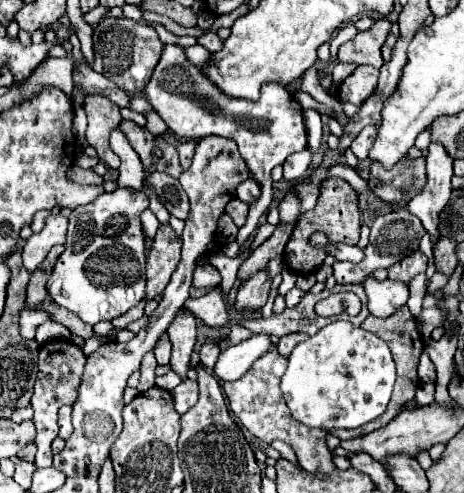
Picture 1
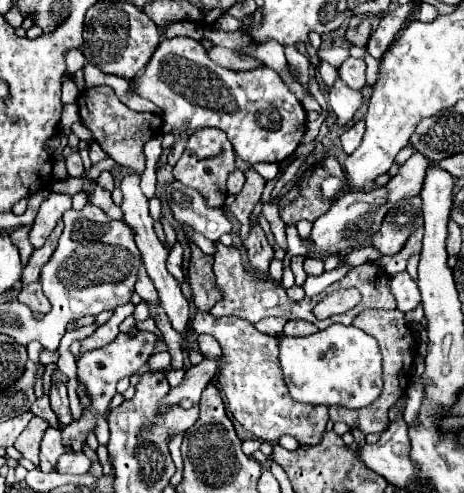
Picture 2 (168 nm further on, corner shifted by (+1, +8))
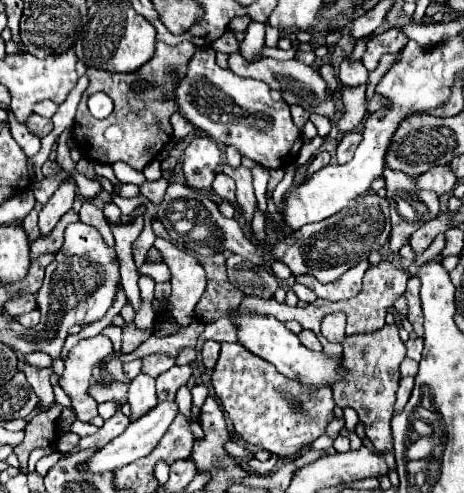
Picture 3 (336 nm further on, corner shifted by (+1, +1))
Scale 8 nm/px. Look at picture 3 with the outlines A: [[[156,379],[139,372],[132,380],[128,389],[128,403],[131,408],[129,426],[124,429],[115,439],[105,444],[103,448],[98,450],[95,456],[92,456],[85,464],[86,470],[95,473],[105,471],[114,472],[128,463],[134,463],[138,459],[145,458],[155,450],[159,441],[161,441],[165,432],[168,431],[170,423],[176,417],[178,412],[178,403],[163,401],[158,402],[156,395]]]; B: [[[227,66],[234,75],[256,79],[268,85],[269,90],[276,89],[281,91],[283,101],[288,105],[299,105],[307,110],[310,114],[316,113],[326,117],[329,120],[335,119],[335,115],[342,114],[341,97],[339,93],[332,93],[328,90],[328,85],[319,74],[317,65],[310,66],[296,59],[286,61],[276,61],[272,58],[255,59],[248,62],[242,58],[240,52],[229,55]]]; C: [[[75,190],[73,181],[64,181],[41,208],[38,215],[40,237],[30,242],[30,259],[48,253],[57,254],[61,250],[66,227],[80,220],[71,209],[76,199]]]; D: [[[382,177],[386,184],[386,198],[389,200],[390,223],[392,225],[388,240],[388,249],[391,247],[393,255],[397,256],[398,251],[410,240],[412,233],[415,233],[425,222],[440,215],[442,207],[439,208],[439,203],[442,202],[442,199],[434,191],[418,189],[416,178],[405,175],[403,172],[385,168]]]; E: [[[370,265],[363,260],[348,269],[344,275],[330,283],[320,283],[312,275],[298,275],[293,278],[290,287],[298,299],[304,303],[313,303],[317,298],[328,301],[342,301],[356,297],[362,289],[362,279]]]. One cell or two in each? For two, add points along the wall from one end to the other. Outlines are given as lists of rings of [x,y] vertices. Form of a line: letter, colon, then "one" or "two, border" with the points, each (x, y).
A: two, border (158, 403), (138, 418), (130, 421)
B: one
C: two, border (71, 209), (49, 232), (40, 235)
D: one
E: two, border (293, 282), (296, 281), (304, 284), (318, 297)

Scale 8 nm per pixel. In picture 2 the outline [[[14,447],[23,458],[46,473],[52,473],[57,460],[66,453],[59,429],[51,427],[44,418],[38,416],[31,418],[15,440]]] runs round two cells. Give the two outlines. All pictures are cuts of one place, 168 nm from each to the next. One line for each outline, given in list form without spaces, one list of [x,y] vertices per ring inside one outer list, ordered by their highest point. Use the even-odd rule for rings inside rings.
[[[34,416],[14,442],[14,447],[19,450],[21,456],[35,465],[40,464],[40,443],[45,429],[49,426],[44,418]]]
[[[47,427],[40,443],[40,464],[37,467],[43,472],[52,473],[53,467],[56,467],[57,460],[63,453],[66,453],[66,449],[61,440],[61,432],[57,428]]]

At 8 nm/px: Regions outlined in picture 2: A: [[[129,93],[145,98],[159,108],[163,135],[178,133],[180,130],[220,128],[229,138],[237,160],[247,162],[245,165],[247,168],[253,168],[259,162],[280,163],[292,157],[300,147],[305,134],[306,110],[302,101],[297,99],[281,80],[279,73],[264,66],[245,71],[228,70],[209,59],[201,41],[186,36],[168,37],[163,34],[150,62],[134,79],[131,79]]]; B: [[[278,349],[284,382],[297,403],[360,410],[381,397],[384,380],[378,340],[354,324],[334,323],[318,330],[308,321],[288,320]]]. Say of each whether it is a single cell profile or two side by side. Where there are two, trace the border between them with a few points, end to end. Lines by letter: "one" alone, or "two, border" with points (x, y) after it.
A: one
B: two, border (318, 331), (308, 335), (282, 336)

